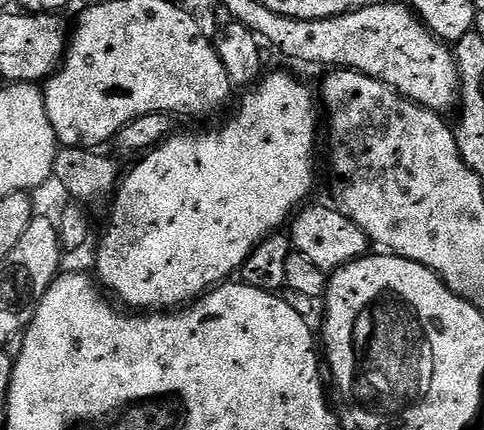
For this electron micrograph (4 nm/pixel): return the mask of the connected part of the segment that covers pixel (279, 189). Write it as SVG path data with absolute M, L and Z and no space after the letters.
M272 72L263 77L251 90L243 93L244 101L229 124L221 126L217 132L188 132L185 136L173 134L162 144L157 144L143 157L144 160L128 177L123 177L115 193L116 205L112 208L112 221L108 233L96 252L96 272L99 283L105 289L117 292L136 310L172 310L187 305L204 295L205 292L225 283L239 273L240 267L250 258L250 254L263 240L293 219L294 213L305 203L304 199L316 184L316 96L296 76L288 72Z

